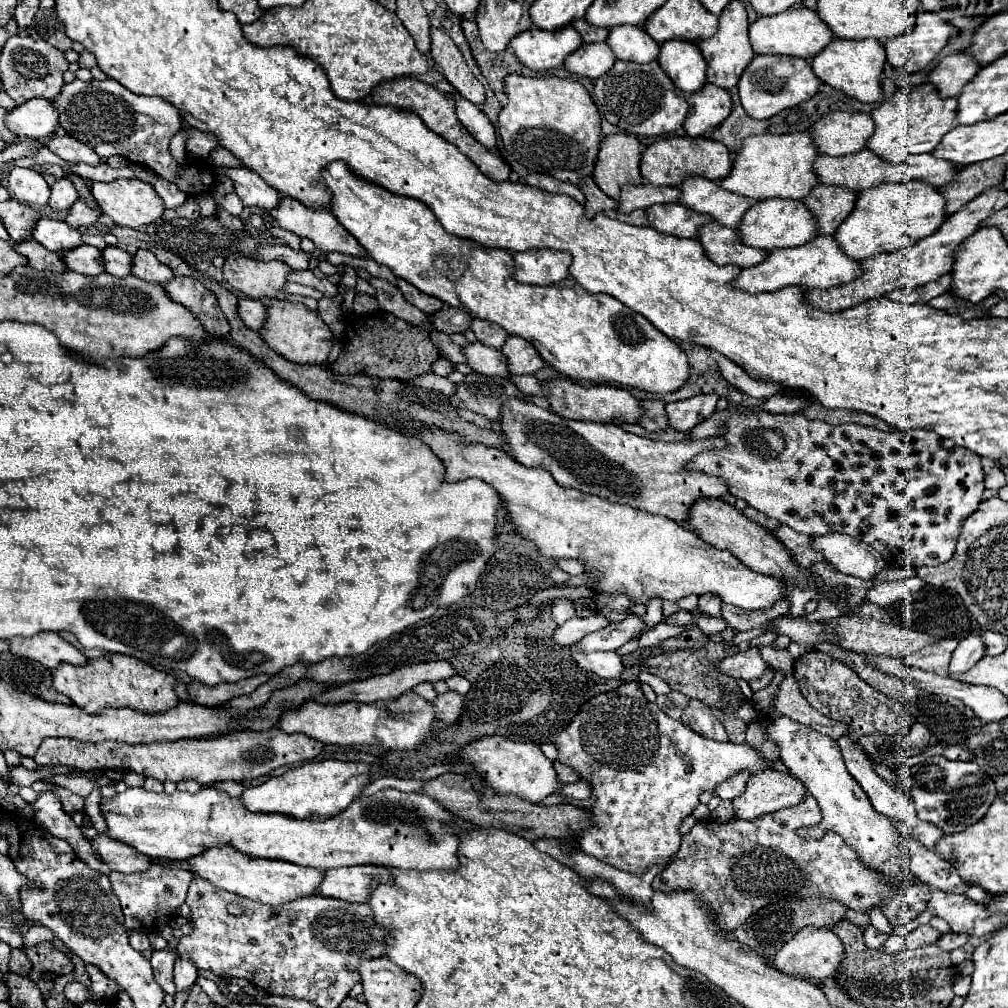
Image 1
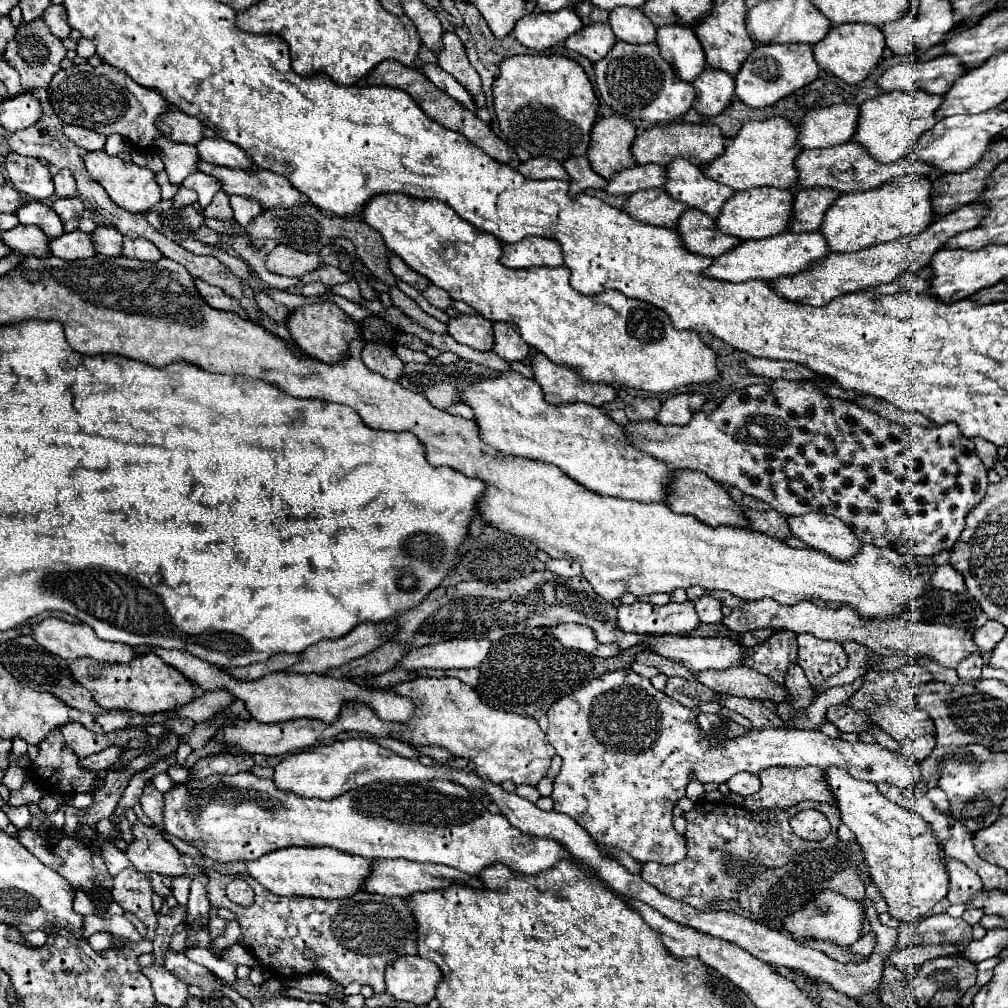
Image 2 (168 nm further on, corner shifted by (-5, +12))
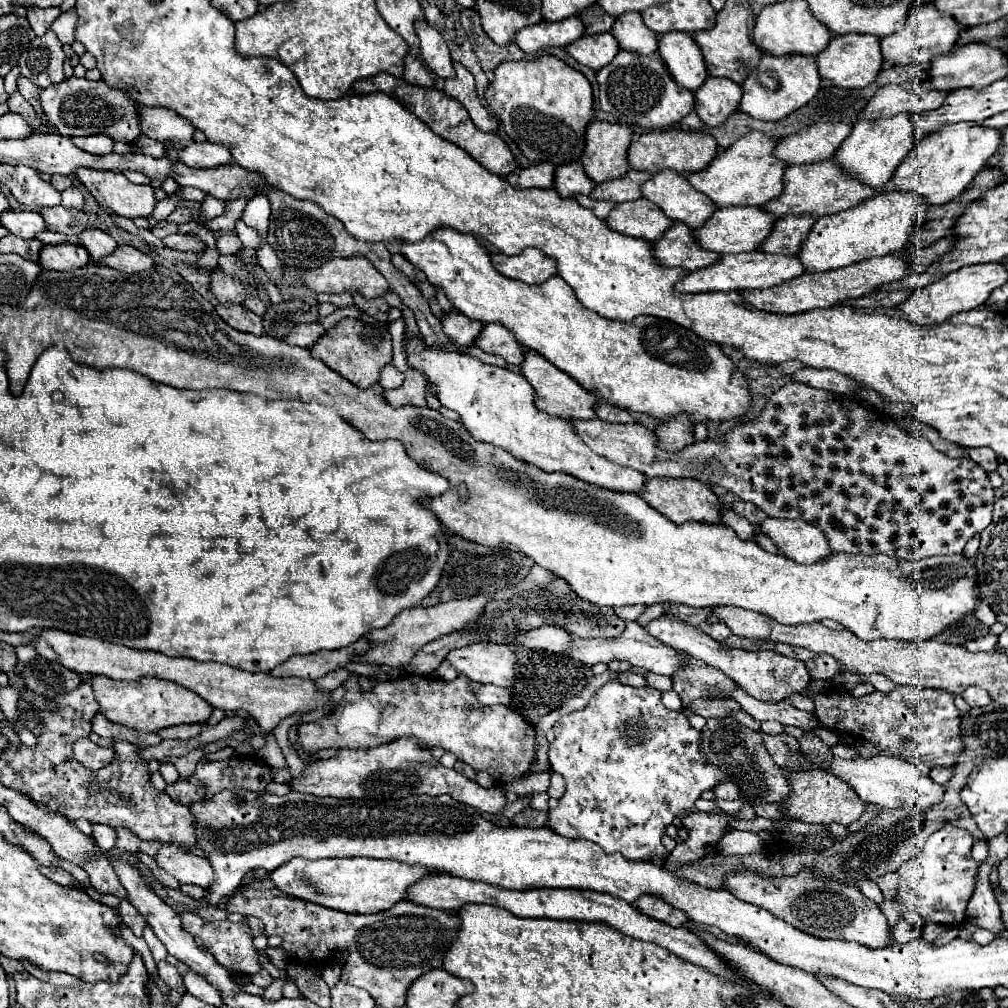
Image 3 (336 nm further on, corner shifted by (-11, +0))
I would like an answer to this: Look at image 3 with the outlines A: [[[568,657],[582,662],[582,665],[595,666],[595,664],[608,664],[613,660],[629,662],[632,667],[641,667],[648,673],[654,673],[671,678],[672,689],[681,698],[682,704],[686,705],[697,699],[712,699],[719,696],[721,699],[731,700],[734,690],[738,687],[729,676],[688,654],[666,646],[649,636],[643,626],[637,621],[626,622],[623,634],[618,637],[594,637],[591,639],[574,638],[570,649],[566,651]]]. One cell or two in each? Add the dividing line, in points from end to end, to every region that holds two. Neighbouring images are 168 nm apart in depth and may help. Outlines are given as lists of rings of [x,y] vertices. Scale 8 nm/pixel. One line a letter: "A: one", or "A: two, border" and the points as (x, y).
A: two, border (684, 654), (686, 658), (685, 666), (670, 677)

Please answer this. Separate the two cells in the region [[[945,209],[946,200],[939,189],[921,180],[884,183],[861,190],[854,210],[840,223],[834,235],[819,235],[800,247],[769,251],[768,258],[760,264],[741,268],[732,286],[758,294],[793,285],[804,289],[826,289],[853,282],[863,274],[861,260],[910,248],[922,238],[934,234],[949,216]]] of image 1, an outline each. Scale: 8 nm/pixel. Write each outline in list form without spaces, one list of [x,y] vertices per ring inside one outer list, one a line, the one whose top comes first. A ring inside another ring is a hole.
[[[927,182],[884,183],[858,193],[854,210],[833,236],[845,254],[861,262],[875,254],[910,248],[934,234],[949,216],[945,209],[944,196]]]
[[[819,235],[800,247],[775,248],[769,251],[768,258],[760,264],[741,268],[740,275],[732,281],[732,286],[752,294],[774,292],[793,285],[804,289],[826,289],[853,282],[862,274],[861,262],[845,254],[833,235]]]

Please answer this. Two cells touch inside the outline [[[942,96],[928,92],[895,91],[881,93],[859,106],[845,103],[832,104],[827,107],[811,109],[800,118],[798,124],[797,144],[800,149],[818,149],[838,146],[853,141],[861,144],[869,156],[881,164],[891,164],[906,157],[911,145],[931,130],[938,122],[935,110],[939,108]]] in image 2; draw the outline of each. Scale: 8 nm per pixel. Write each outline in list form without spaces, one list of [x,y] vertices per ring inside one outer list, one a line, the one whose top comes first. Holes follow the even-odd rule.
[[[895,91],[881,93],[877,97],[870,98],[858,106],[859,119],[857,130],[853,134],[852,141],[861,144],[869,156],[881,164],[891,164],[895,160],[906,157],[911,150],[911,145],[923,135],[923,132],[931,130],[938,122],[935,110],[939,108],[942,96],[928,94],[928,92],[904,92]]]
[[[845,103],[811,109],[800,118],[797,144],[800,149],[838,146],[852,141],[859,119],[858,106]]]

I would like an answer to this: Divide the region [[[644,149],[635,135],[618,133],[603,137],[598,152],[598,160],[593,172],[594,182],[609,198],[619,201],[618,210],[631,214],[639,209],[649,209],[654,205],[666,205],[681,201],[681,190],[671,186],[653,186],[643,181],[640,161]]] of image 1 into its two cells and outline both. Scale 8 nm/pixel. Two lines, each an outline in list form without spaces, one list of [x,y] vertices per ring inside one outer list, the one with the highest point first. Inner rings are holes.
[[[621,132],[603,137],[593,172],[600,190],[619,201],[621,186],[643,184],[640,173],[643,151],[635,135]]]
[[[643,183],[638,186],[621,186],[618,210],[631,214],[654,205],[666,205],[681,201],[681,190],[671,186],[653,186]]]

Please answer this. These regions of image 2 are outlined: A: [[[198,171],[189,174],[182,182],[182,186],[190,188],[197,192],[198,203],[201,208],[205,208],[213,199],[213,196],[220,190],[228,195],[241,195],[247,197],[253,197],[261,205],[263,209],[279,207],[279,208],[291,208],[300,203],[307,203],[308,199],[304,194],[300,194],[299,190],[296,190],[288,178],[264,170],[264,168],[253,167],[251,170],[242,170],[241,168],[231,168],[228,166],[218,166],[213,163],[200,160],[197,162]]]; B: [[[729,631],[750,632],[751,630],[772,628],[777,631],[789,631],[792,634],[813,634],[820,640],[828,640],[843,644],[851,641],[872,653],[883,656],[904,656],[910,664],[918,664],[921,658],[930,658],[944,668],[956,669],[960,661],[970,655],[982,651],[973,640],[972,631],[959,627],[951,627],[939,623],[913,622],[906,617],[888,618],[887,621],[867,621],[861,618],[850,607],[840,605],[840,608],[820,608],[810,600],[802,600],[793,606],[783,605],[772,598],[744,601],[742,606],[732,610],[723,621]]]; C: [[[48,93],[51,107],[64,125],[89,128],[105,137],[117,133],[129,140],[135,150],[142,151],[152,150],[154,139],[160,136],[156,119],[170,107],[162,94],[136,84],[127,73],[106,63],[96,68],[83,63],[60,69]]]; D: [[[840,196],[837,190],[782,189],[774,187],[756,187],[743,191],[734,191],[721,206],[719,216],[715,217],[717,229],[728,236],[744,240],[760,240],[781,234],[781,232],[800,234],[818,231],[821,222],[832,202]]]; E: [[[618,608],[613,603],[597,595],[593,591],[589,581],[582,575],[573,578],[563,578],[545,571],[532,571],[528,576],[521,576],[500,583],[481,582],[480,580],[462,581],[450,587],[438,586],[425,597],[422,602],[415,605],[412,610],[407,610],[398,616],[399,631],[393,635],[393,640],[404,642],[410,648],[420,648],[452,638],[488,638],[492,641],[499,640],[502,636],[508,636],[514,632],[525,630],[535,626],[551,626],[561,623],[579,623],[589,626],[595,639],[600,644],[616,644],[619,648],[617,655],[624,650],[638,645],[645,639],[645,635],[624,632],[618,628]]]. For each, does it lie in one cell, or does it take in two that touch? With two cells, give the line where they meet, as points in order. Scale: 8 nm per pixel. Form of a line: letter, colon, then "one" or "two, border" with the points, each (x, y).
A: two, border (198, 171), (200, 170), (211, 175), (219, 183), (220, 189)
B: one
C: one
D: two, border (794, 190), (791, 199), (791, 216), (787, 221), (786, 230)
E: one

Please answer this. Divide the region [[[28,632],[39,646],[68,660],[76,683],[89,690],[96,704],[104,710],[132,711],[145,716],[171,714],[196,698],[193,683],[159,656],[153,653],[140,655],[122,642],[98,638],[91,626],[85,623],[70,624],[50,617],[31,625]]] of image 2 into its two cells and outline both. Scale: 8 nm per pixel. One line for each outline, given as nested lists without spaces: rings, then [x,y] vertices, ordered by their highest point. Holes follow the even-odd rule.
[[[50,617],[45,618],[42,622],[31,625],[28,628],[28,632],[39,646],[49,650],[51,654],[56,654],[68,660],[69,663],[83,657],[105,663],[129,663],[134,658],[140,657],[140,654],[137,654],[129,645],[98,638],[91,626],[82,622],[79,622],[79,624],[70,624],[69,622],[65,622],[65,620],[60,620],[60,618]]]
[[[153,653],[140,655],[129,663],[105,663],[86,657],[77,658],[71,661],[70,670],[76,683],[89,690],[96,704],[107,711],[132,711],[145,716],[171,714],[196,698],[193,683]]]

